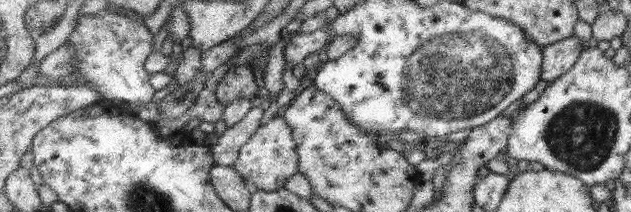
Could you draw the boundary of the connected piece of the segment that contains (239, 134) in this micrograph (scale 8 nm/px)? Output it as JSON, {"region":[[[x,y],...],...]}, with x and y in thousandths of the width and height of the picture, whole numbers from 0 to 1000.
{"region":[[[412,500],[403,505],[385,571],[365,594],[338,689],[344,769],[358,783],[372,778],[382,741],[384,693],[417,594],[417,561],[420,561],[420,519]]]}

